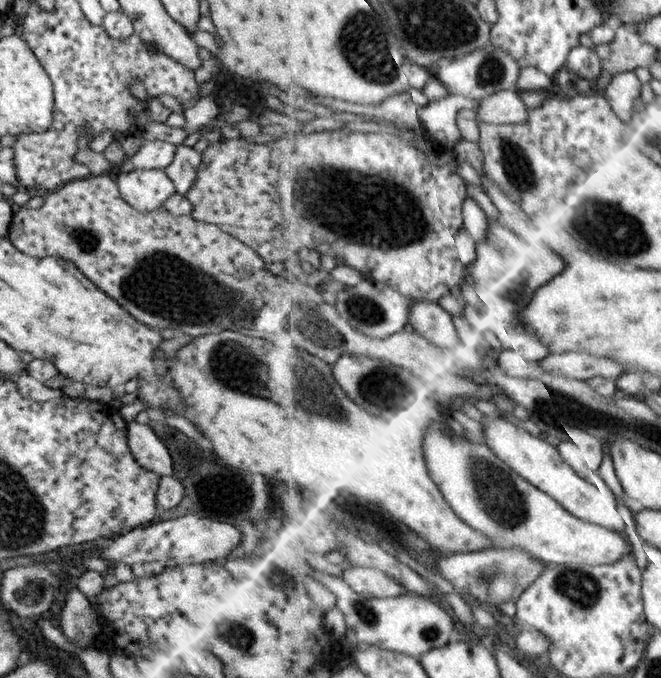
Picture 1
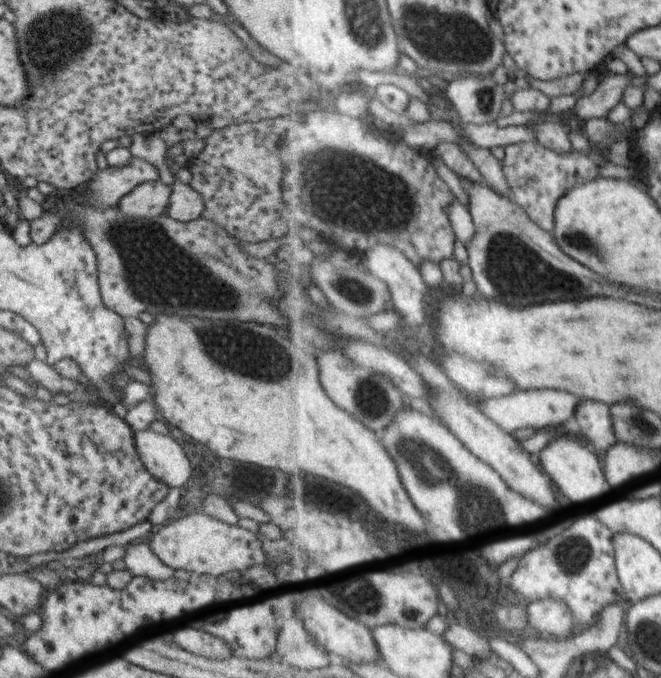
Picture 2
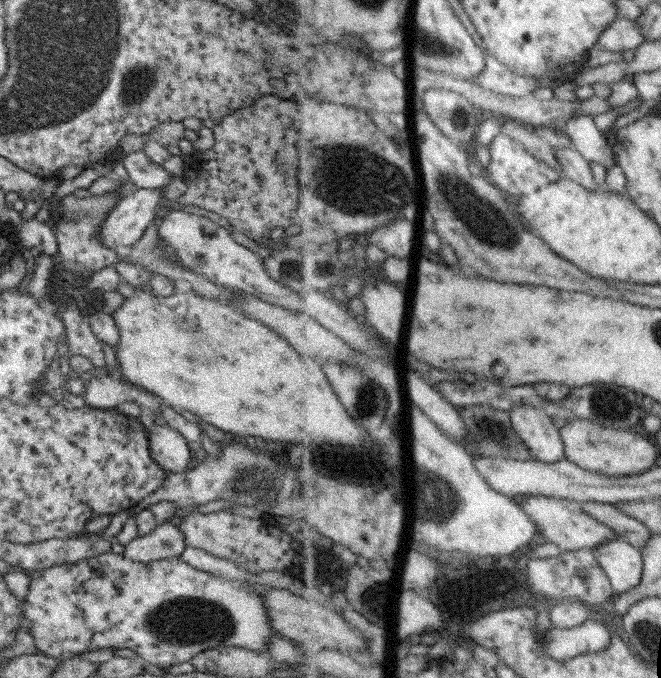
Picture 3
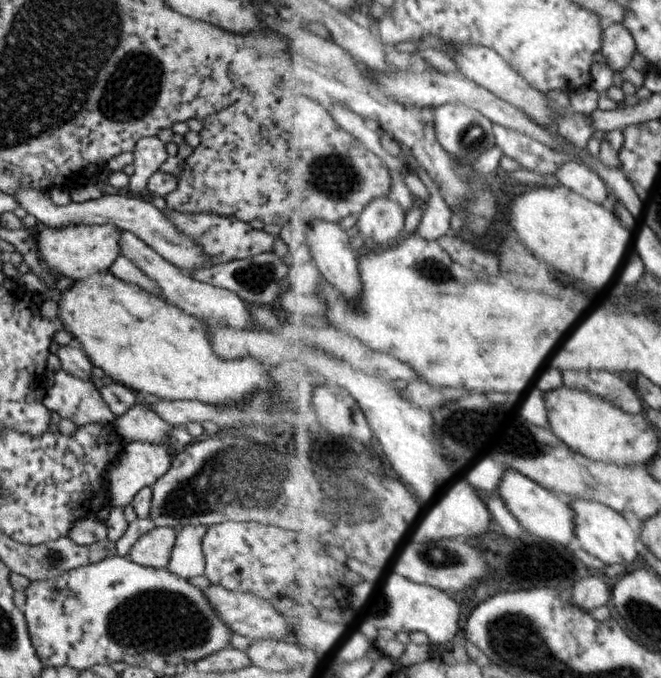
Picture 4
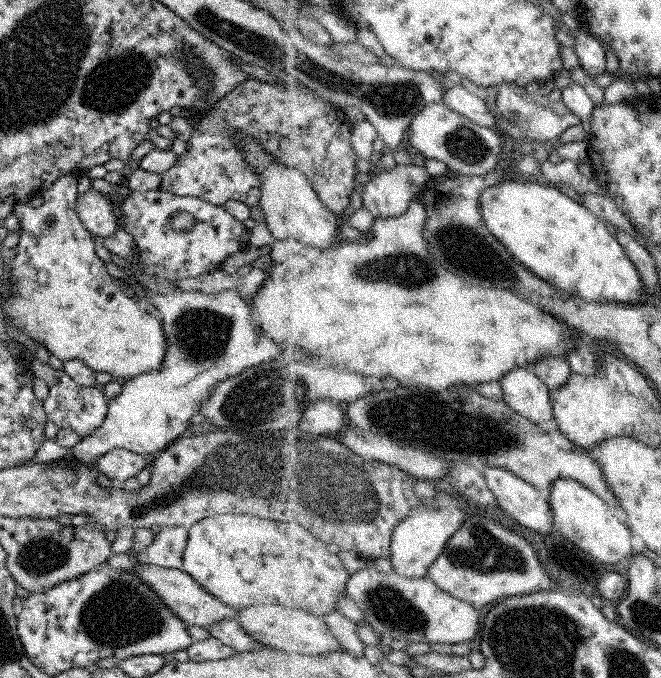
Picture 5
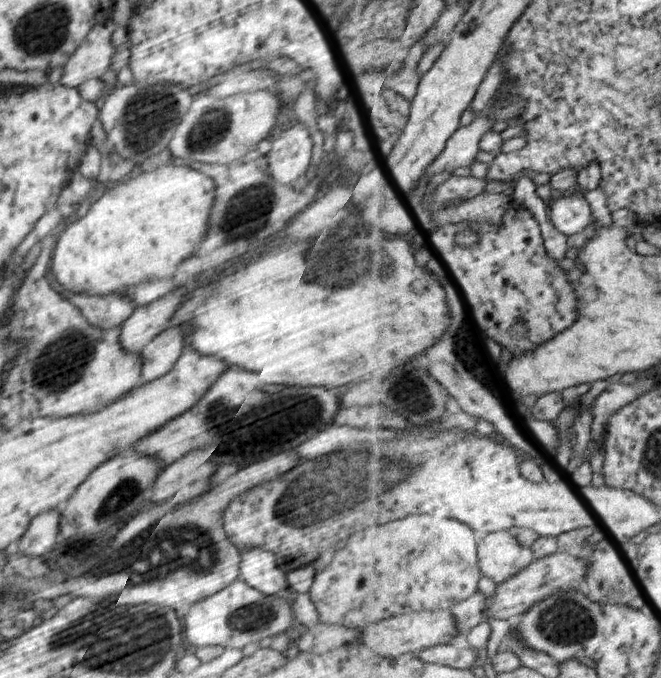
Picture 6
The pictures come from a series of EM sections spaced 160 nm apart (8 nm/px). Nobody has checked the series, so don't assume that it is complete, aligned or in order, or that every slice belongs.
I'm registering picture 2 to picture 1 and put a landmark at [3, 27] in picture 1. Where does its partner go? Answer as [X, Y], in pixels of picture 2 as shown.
[4, 16]

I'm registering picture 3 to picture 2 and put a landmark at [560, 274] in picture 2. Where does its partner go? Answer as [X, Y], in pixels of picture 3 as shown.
[548, 264]

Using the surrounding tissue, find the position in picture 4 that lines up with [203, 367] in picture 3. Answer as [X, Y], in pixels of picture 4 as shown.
[197, 371]

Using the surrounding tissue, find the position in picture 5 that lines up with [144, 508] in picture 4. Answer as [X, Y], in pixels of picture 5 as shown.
[138, 504]

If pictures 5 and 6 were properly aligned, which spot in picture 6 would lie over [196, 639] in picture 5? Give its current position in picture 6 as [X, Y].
[465, 643]

